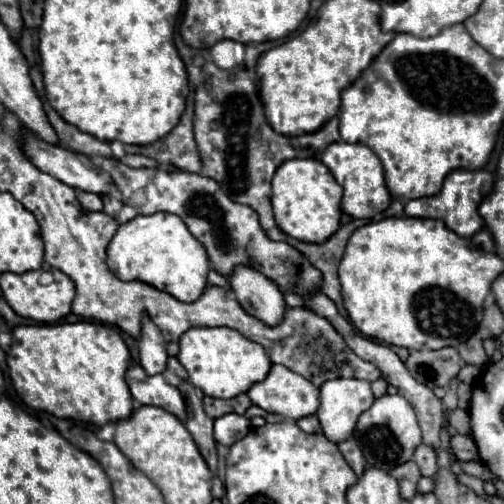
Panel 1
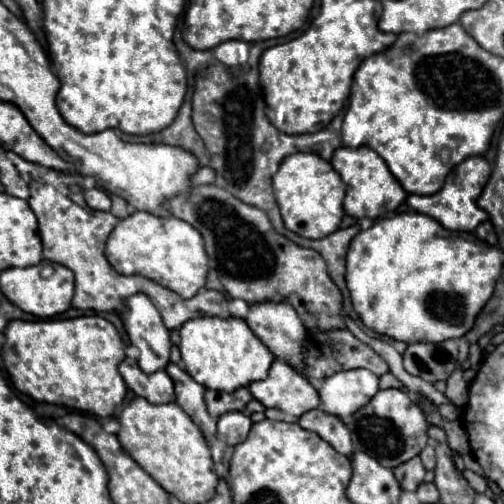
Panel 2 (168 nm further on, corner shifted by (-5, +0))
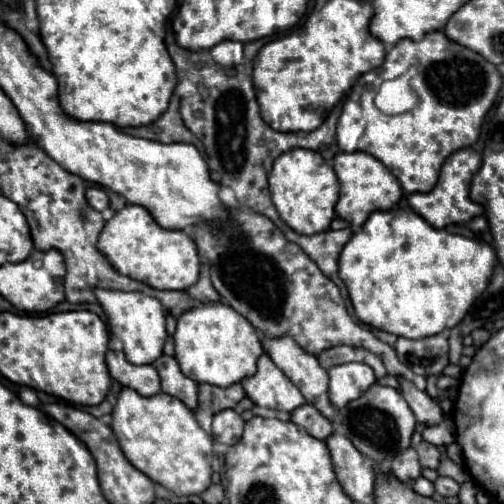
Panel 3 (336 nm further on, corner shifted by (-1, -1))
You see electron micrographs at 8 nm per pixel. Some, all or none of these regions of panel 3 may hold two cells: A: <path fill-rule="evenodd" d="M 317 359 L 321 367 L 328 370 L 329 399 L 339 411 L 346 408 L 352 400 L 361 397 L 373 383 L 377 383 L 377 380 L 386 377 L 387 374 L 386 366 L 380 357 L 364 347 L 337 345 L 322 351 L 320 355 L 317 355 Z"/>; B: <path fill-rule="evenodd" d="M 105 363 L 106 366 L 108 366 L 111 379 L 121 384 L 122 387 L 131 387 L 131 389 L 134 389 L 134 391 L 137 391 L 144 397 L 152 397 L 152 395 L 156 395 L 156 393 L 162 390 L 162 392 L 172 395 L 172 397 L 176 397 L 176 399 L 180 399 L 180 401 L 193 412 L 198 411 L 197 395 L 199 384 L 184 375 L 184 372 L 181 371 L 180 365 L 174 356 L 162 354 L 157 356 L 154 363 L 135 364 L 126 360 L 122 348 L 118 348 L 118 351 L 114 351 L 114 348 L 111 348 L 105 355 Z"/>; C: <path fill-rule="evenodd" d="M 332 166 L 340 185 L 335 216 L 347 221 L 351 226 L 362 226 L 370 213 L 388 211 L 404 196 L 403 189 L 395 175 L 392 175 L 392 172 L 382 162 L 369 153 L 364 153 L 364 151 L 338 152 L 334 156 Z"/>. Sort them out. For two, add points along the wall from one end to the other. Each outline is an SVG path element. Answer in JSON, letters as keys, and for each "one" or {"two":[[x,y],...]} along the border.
{"A":{"two":[[326,369],[352,360],[365,362],[373,370],[377,379]]},"B":{"two":[[150,364],[155,368],[159,376],[161,389]]},"C":"one"}

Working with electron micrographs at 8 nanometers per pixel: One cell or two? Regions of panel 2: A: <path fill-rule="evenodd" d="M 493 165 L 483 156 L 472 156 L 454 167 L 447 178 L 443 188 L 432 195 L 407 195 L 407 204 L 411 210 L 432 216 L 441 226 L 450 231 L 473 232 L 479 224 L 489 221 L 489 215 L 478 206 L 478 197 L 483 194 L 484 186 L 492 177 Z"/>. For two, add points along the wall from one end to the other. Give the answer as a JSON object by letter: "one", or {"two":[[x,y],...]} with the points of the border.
{"A":"one"}

